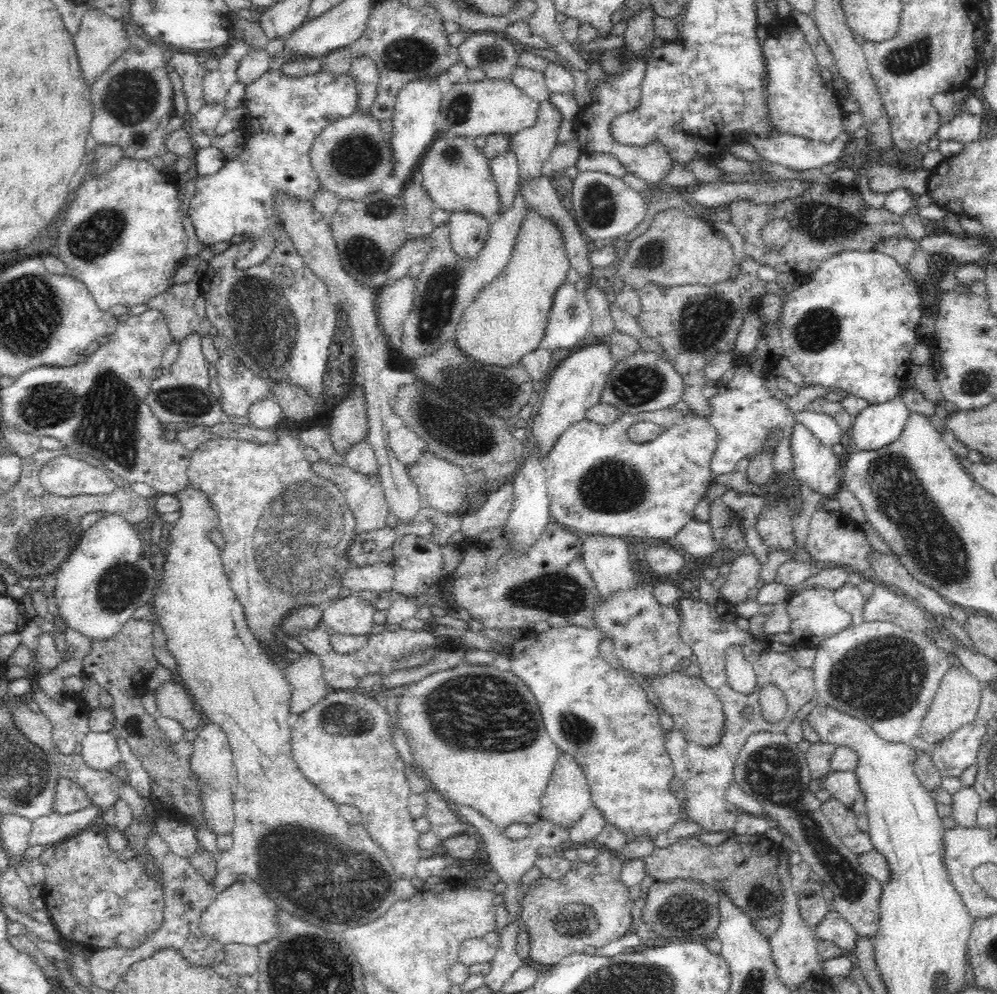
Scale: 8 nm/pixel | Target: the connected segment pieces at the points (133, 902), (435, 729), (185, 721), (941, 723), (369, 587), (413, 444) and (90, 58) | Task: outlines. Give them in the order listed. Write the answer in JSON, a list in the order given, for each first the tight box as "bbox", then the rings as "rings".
[{"bbox":[41,826,165,952],"rings":[[[104,826],[93,827],[90,830],[83,830],[72,838],[66,839],[58,844],[55,844],[54,857],[45,864],[45,879],[42,885],[43,891],[41,897],[45,899],[46,910],[52,923],[58,929],[61,934],[61,938],[69,940],[69,942],[77,943],[82,947],[96,952],[96,950],[106,950],[106,948],[138,948],[140,944],[146,942],[149,936],[158,931],[163,924],[163,915],[165,912],[165,896],[163,891],[163,881],[154,880],[145,869],[145,866],[138,861],[138,858],[132,858],[130,860],[120,860],[118,853],[110,850],[108,845],[108,833],[107,828]]]},{"bbox":[396,661,560,830],"rings":[[[460,661],[454,668],[435,672],[415,683],[406,685],[405,693],[399,697],[400,701],[396,711],[399,725],[404,729],[407,736],[414,762],[416,761],[416,764],[422,768],[424,776],[428,778],[428,783],[432,783],[437,794],[440,794],[444,800],[452,804],[468,806],[478,810],[478,813],[488,818],[495,826],[498,826],[499,830],[504,830],[508,826],[512,826],[512,824],[532,826],[540,819],[539,814],[540,810],[542,810],[540,800],[548,786],[548,782],[550,782],[556,761],[560,758],[560,752],[558,752],[558,748],[554,746],[554,742],[550,740],[550,736],[548,736],[548,732],[544,728],[543,716],[540,714],[540,707],[536,702],[532,689],[528,687],[528,684],[522,678],[516,676],[510,669],[500,670],[493,664],[479,665]]]},{"bbox":[156,683,204,730],"rings":[[[164,683],[156,692],[158,714],[177,720],[184,730],[194,730],[204,719],[182,683]]]},{"bbox":[919,663,981,747],"rings":[[[954,663],[948,672],[944,674],[944,678],[940,682],[940,688],[936,690],[936,696],[934,696],[932,704],[930,704],[926,716],[922,718],[919,731],[920,737],[931,747],[936,742],[949,738],[954,730],[962,728],[964,724],[974,722],[974,718],[978,714],[981,694],[980,681],[970,674],[968,670],[964,669],[964,667]]]},{"bbox":[340,562,395,595],"rings":[[[376,562],[376,564],[350,567],[341,576],[340,589],[354,592],[370,591],[387,595],[395,582],[395,570],[391,563]]]},{"bbox":[389,426,428,468],"rings":[[[406,426],[392,430],[389,434],[389,442],[393,454],[407,468],[428,450],[426,442]]]},{"bbox":[72,10,130,85],"rings":[[[88,10],[82,16],[80,22],[80,30],[72,35],[74,46],[78,55],[79,65],[86,82],[90,85],[100,74],[104,74],[108,70],[108,66],[118,60],[130,46],[128,39],[128,30],[120,20],[114,20],[106,14],[102,14],[100,10]]]}]

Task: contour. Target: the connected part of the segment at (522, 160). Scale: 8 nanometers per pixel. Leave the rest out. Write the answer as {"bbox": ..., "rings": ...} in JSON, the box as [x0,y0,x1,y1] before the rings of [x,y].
{"bbox":[512,100,561,182],"rings":[[[548,100],[539,104],[538,120],[534,126],[512,135],[512,149],[518,157],[519,182],[532,180],[542,174],[542,166],[556,146],[561,112]]]}

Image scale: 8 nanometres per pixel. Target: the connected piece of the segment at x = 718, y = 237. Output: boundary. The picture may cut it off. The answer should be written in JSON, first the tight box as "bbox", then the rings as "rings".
{"bbox":[617,207,734,290],"rings":[[[673,207],[658,212],[650,227],[642,235],[630,241],[619,262],[617,274],[634,290],[646,284],[670,288],[700,284],[712,286],[732,276],[734,248],[732,243],[712,223],[692,217],[687,209]]]}

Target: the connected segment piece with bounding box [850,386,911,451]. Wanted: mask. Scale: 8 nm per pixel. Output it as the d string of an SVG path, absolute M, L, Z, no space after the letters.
M907 388L894 400L871 403L855 416L850 432L857 451L879 450L898 440L911 413L901 398Z

